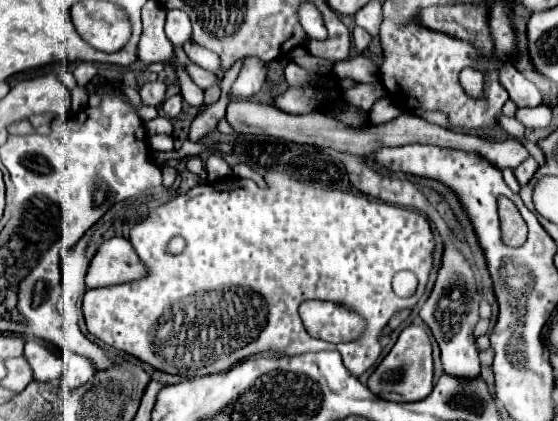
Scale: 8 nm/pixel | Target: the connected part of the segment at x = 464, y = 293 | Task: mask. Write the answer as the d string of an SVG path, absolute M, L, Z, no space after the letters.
M445 246L443 266L439 270L435 288L419 312L421 320L429 326L429 330L433 332L441 348L441 364L443 364L445 374L459 376L465 380L481 374L479 352L477 352L475 338L473 338L473 326L479 322L479 302L481 300L483 296L477 290L471 266L465 262L459 250Z

